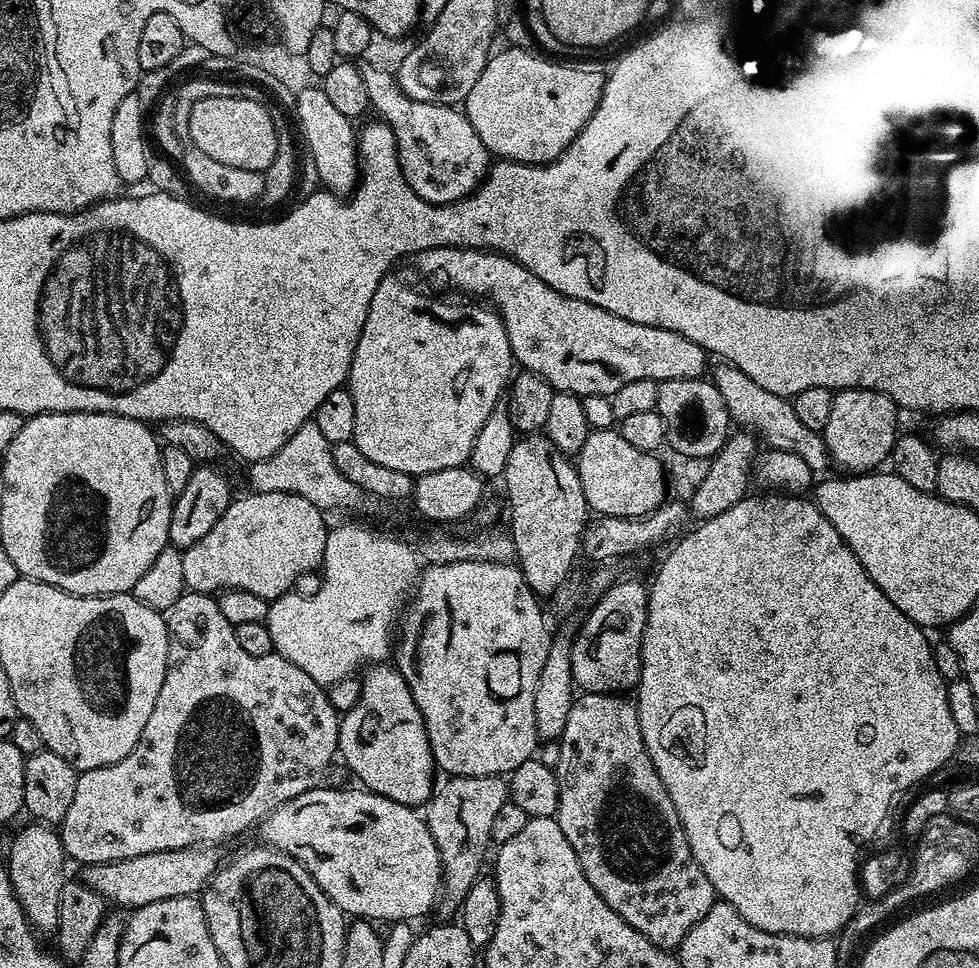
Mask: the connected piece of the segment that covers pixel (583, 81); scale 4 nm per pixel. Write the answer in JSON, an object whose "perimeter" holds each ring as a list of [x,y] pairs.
{"perimeter":[[[505,47],[503,51],[489,56],[488,65],[482,70],[478,82],[474,82],[474,90],[470,90],[462,111],[470,126],[478,130],[478,138],[482,138],[493,157],[515,160],[518,164],[550,164],[567,150],[570,142],[574,142],[586,122],[590,122],[604,93],[605,69],[596,64],[555,64],[535,56],[536,52],[532,50]]]}

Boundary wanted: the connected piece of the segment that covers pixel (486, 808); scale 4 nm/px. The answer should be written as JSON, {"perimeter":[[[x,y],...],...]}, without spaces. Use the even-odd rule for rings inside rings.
{"perimeter":[[[453,776],[445,779],[445,784],[435,789],[434,795],[426,805],[428,829],[440,851],[442,862],[442,899],[438,904],[441,917],[457,911],[461,902],[470,894],[470,886],[481,879],[480,867],[488,844],[493,843],[494,817],[498,810],[509,803],[508,782],[504,776]]]}

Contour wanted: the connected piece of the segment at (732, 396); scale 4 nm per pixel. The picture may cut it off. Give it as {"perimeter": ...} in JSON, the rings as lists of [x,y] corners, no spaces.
{"perimeter":[[[723,362],[717,363],[717,368],[713,367],[710,372],[710,379],[716,385],[718,394],[722,394],[722,402],[726,402],[726,410],[731,423],[737,429],[750,432],[753,436],[764,440],[769,449],[785,451],[789,454],[796,454],[802,458],[803,462],[809,466],[814,474],[824,474],[832,464],[832,455],[826,450],[826,442],[821,433],[810,430],[794,414],[794,406],[787,396],[770,394],[770,390],[762,390],[758,382],[750,382],[742,370],[738,370],[732,364]]]}

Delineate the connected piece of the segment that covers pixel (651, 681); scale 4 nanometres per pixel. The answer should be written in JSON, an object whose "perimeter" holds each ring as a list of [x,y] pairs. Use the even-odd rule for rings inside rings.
{"perimeter":[[[755,494],[745,496],[730,510],[722,510],[722,514],[718,514],[714,518],[699,521],[693,532],[685,531],[671,545],[673,548],[669,550],[668,557],[661,562],[660,569],[657,570],[656,577],[653,578],[652,584],[650,583],[648,588],[648,621],[642,638],[640,683],[634,700],[638,705],[640,729],[648,757],[652,759],[652,765],[658,778],[662,778],[662,782],[666,786],[666,794],[670,794],[670,802],[674,802],[674,810],[678,810],[682,830],[690,842],[690,850],[694,854],[698,866],[702,866],[706,878],[710,878],[717,897],[723,903],[734,906],[734,910],[738,910],[738,914],[742,914],[742,918],[746,918],[746,922],[750,922],[750,926],[758,926],[758,930],[787,936],[832,938],[837,935],[838,930],[843,929],[849,923],[856,909],[862,904],[862,891],[858,879],[858,859],[856,860],[856,848],[858,849],[858,846],[862,845],[862,838],[868,836],[868,832],[872,832],[872,828],[876,828],[876,824],[880,824],[880,816],[884,816],[884,808],[888,805],[888,799],[914,789],[912,787],[915,784],[920,784],[927,776],[934,775],[948,759],[951,761],[955,757],[962,737],[958,726],[954,726],[954,717],[950,714],[948,681],[942,678],[942,674],[938,674],[938,666],[934,666],[932,644],[924,637],[927,636],[925,629],[910,618],[906,618],[906,614],[902,614],[902,610],[898,610],[898,606],[894,606],[894,602],[890,602],[890,598],[886,598],[886,594],[882,594],[882,590],[878,590],[878,586],[870,578],[870,574],[866,574],[866,570],[862,570],[862,562],[858,562],[858,558],[854,558],[854,550],[850,550],[850,546],[846,546],[842,534],[838,534],[838,530],[834,530],[834,526],[830,526],[830,518],[826,518],[826,514],[822,514],[822,510],[815,502],[803,495],[766,495],[768,496],[755,496]]]}

